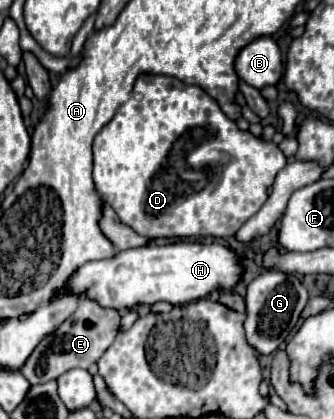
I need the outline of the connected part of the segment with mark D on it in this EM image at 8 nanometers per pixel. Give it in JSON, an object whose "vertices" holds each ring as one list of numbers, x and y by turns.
{"vertices":[[140,75,134,83,132,89,132,97,122,103,116,111,116,115,112,117,112,121,108,121,98,135,94,137,92,143,92,155,94,155,94,167,92,167,92,179,94,185,98,189,98,193,104,197,106,203,110,203,110,207,116,211,118,219,128,225,130,229,134,229,138,235,146,237,146,239,164,239,164,237,214,237,214,239,226,239,232,237,246,219,250,219,266,201,268,197,268,187,274,183,276,173,286,165,286,157,280,151,280,147,272,141,264,141,260,137,254,137,250,131,242,131,238,129,238,125,224,115,224,111,220,109,220,105,198,85,184,85,180,79,176,77,168,77,168,75]]}

